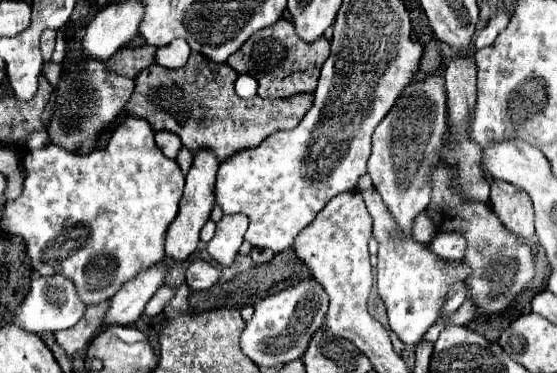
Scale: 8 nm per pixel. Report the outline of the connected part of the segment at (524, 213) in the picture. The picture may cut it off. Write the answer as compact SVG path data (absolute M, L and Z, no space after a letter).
M493 182L489 200L493 212L511 234L527 242L535 238L533 204L529 202L527 194L521 194L521 190L513 190L513 186L509 186L507 182Z

